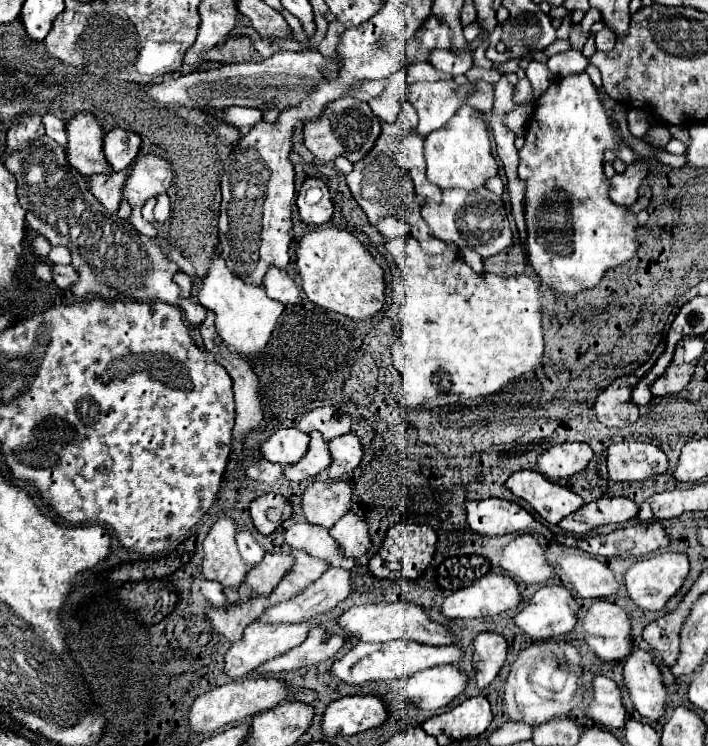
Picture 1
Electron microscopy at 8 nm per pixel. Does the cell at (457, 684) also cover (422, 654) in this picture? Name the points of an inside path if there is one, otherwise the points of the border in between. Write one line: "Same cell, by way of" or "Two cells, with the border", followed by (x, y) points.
Two cells, with the border (404, 683), (410, 676), (420, 672), (420, 670), (441, 665), (455, 665)

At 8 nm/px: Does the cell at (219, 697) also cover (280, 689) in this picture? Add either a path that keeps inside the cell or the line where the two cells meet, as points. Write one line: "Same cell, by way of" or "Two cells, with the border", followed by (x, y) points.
Same cell, by way of (224, 697)

